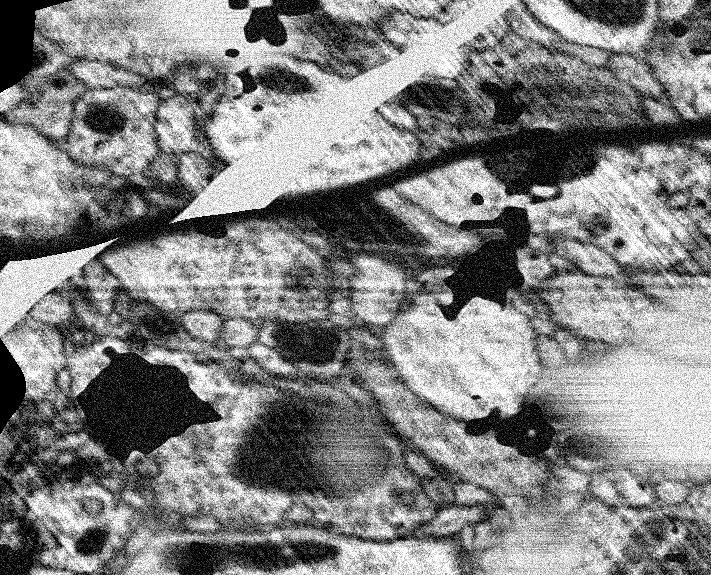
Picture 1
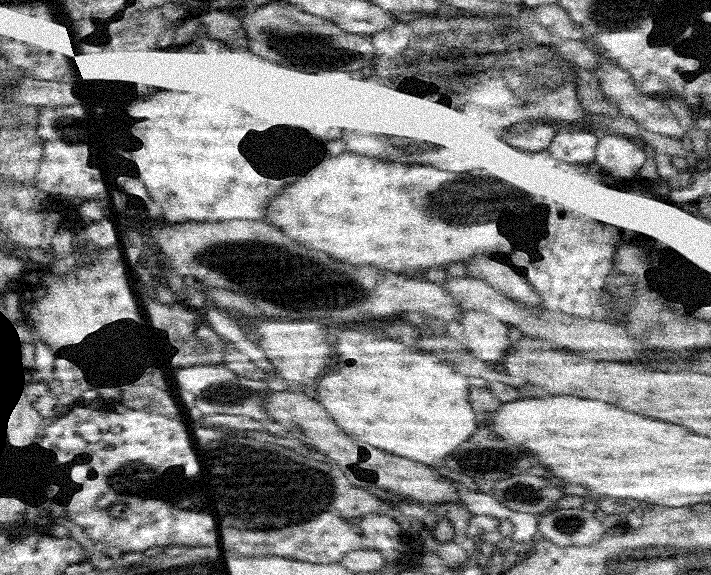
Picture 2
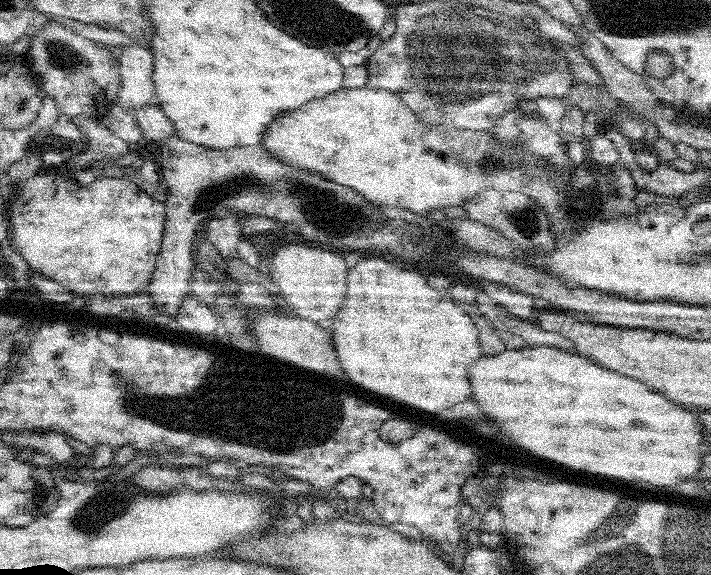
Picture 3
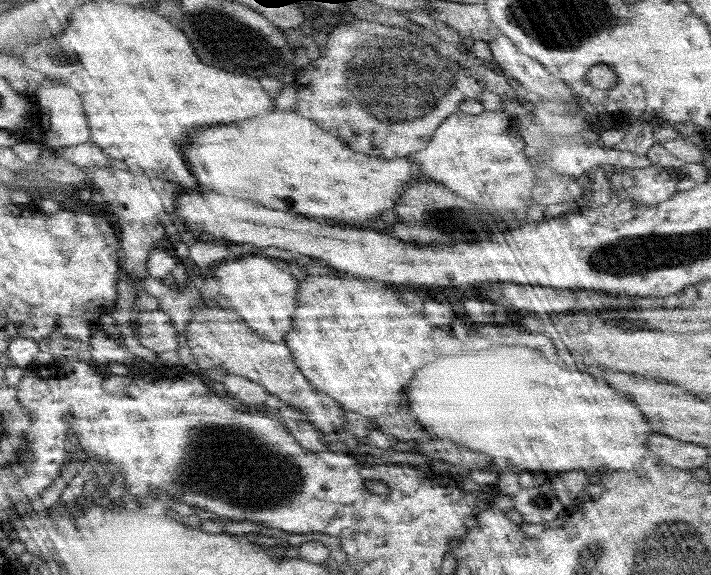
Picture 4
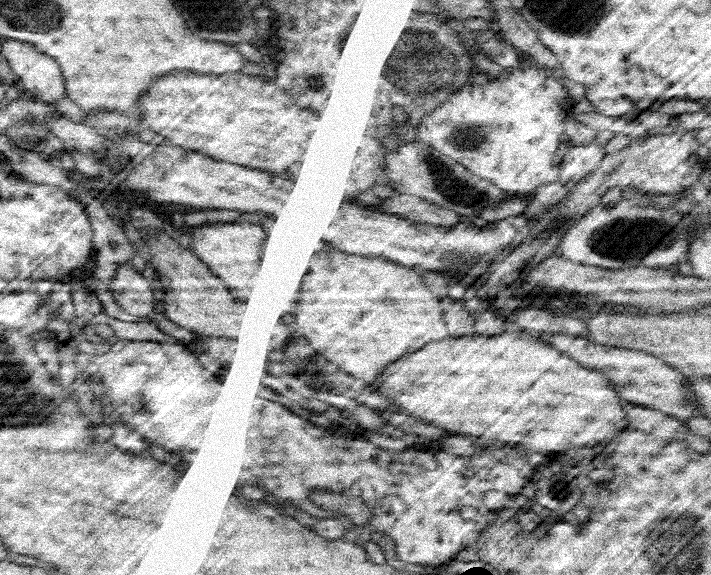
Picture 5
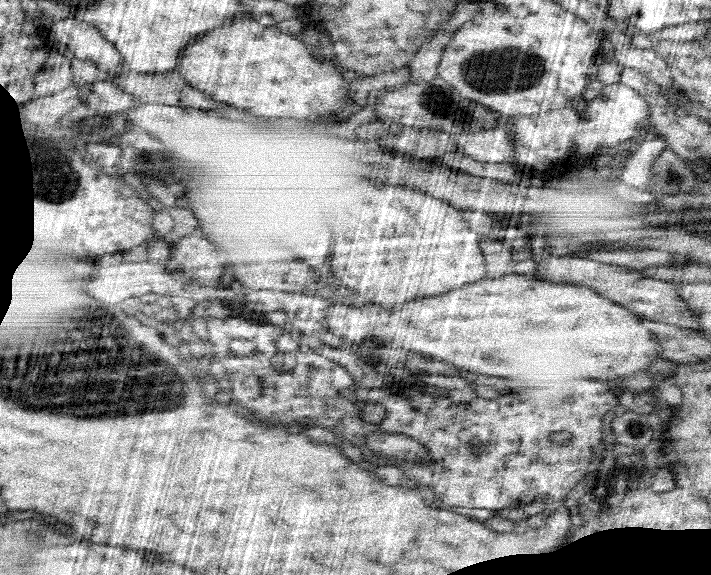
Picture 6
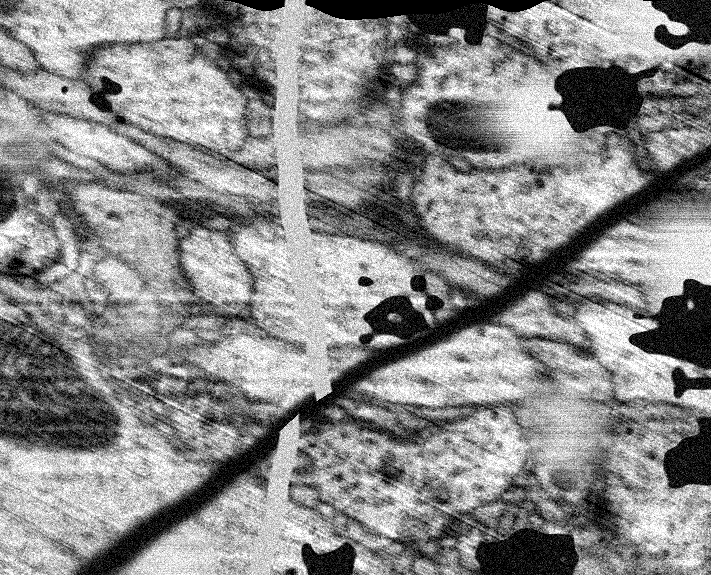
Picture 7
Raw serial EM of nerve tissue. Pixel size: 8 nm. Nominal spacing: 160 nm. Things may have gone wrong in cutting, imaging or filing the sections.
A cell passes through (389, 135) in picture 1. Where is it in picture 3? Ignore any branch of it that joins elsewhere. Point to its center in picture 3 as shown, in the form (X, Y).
(219, 71)

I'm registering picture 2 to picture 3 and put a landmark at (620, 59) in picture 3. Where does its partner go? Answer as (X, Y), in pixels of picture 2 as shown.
(593, 53)

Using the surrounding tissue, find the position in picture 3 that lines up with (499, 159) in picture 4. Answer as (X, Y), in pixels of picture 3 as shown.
(545, 140)

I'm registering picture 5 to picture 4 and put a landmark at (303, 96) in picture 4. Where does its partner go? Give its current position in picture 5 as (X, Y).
(298, 68)

